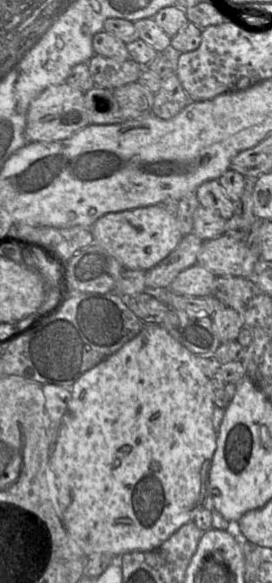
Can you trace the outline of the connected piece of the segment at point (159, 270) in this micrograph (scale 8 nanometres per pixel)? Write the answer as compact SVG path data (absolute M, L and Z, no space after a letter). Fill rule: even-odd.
M192 232L185 235L164 260L146 271L147 289L169 288L181 271L197 264L202 243L203 240Z

